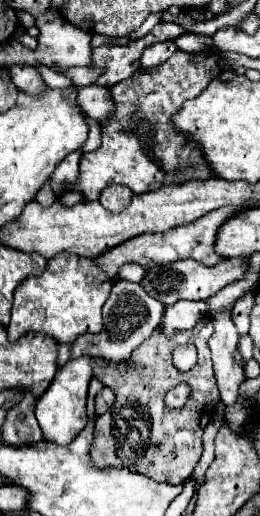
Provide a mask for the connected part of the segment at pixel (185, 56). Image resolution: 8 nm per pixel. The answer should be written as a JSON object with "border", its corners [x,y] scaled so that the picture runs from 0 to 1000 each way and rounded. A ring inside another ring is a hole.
{"border":[[[831,95],[765,103],[673,101],[642,120],[596,132],[535,132],[488,155],[442,163],[442,171],[419,171],[427,190],[442,198],[442,213],[427,229],[404,240],[388,240],[388,283],[365,295],[319,298],[304,318],[304,349],[273,357],[273,368],[312,372],[319,388],[373,388],[388,368],[427,357],[473,357],[504,364],[512,376],[558,376],[581,368],[612,368],[627,357],[696,357],[719,349],[819,345],[827,337],[796,322],[758,279],[742,279],[719,264],[673,256],[658,240],[658,225],[688,217],[712,194],[765,186],[765,178],[781,178],[842,140],[850,128],[842,128],[842,105]]]}

